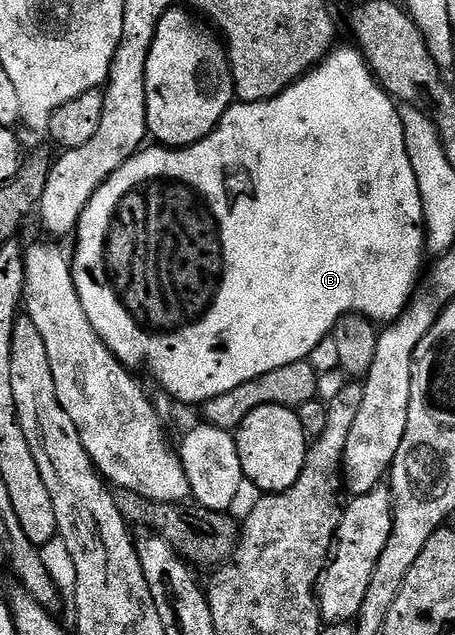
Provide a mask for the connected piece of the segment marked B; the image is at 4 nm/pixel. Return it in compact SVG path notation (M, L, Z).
M334 48L329 57L322 61L320 65L310 69L304 77L295 81L288 89L283 90L278 97L272 97L270 101L247 101L230 105L225 113L225 118L202 141L197 141L193 145L186 145L184 149L171 149L168 147L153 147L157 149L149 149L150 147L142 148L123 167L119 167L119 171L114 173L109 180L111 185L141 186L134 193L127 194L122 199L121 206L118 209L115 198L98 195L93 197L92 203L84 211L82 221L78 225L78 231L75 235L75 240L77 240L77 257L75 253L72 262L75 287L79 291L83 309L87 311L87 317L91 319L91 325L95 327L97 334L105 341L107 348L120 359L122 365L126 367L146 365L157 376L157 381L161 384L160 388L182 406L197 404L197 406L200 406L202 403L215 399L219 395L227 395L227 391L235 391L235 387L239 387L251 379L259 379L263 375L267 375L267 371L275 371L279 367L287 367L296 361L312 358L314 351L319 348L322 341L326 340L338 328L342 319L350 315L364 315L374 323L382 323L381 321L393 323L405 316L411 302L414 300L415 294L413 292L417 289L417 280L420 279L421 268L425 265L427 234L425 232L425 208L423 207L423 199L419 191L419 179L415 179L415 167L411 167L411 155L407 151L405 128L401 122L403 113L399 108L398 102L390 97L386 89L373 76L373 70L369 68L369 63L365 60L364 53L361 52L360 48L352 48Z

